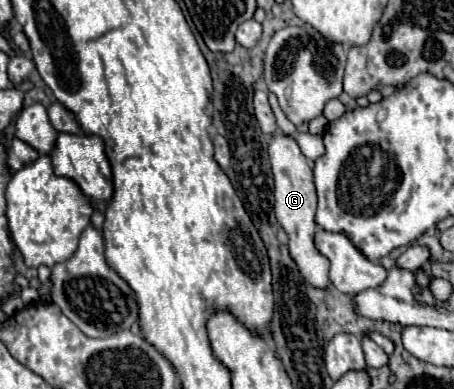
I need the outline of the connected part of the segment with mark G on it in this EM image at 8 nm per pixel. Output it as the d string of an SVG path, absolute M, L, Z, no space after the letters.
M276 132L270 136L268 142L268 156L270 156L270 166L274 174L274 212L276 220L288 234L288 248L290 256L300 268L300 274L308 284L314 288L328 288L328 258L320 256L316 244L314 244L314 232L316 232L316 190L314 190L314 180L312 180L312 168L308 166L304 154L300 152L296 140L292 136L286 136L282 132Z

